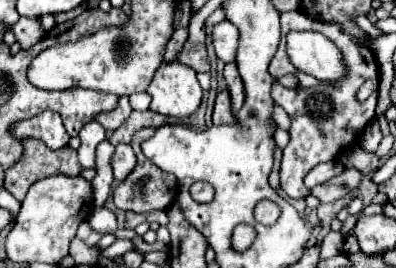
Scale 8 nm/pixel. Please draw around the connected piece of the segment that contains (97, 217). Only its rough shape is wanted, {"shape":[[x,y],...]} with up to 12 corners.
{"shape":[[96,206],[86,220],[98,234],[114,234],[118,220],[106,206]]}

